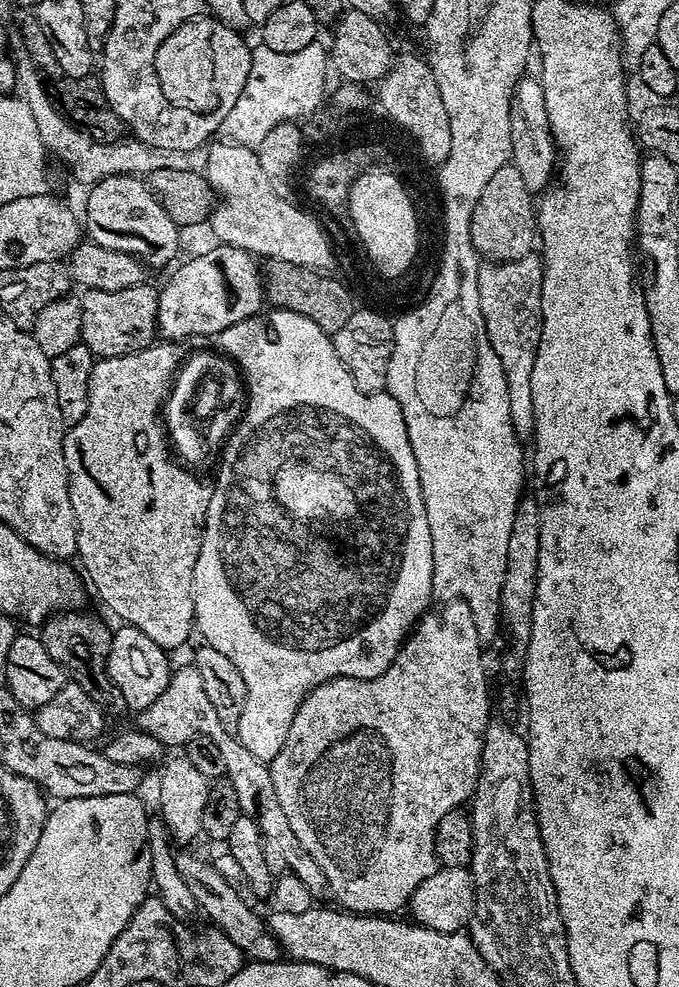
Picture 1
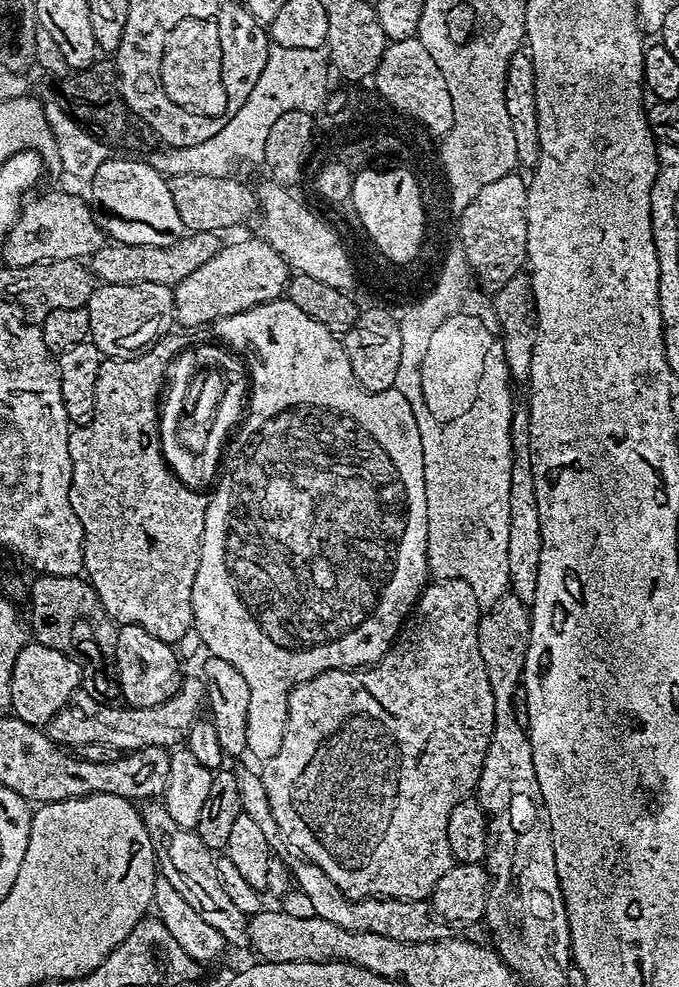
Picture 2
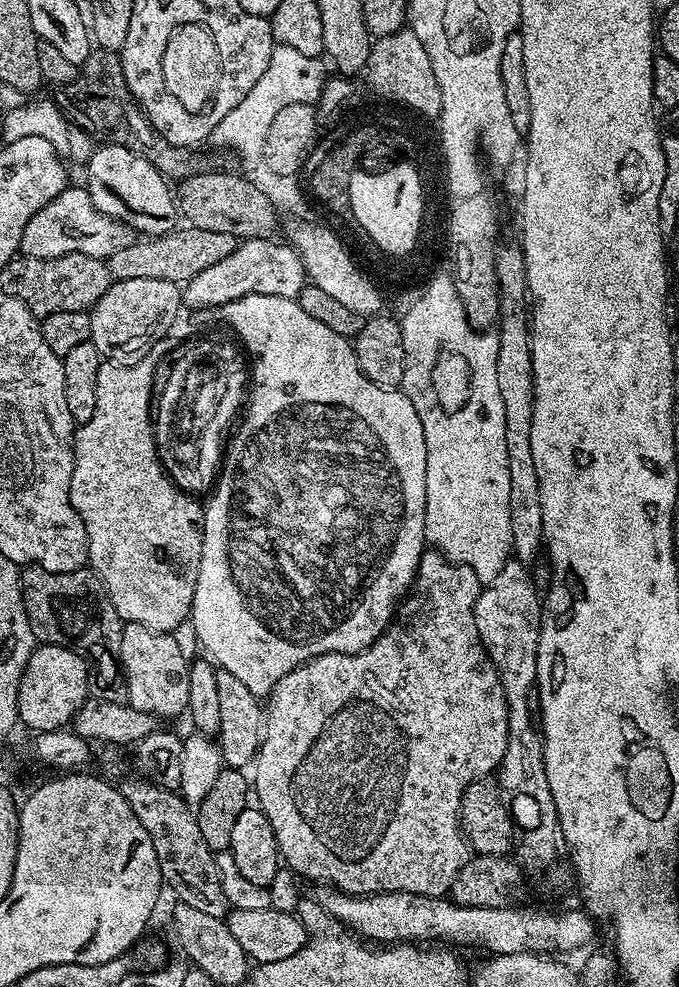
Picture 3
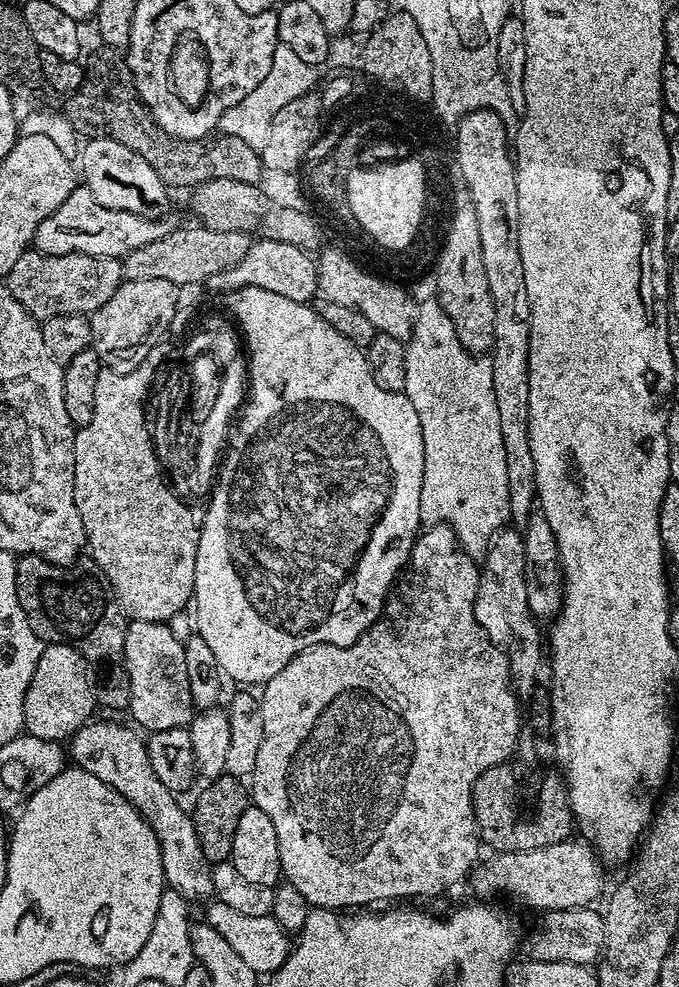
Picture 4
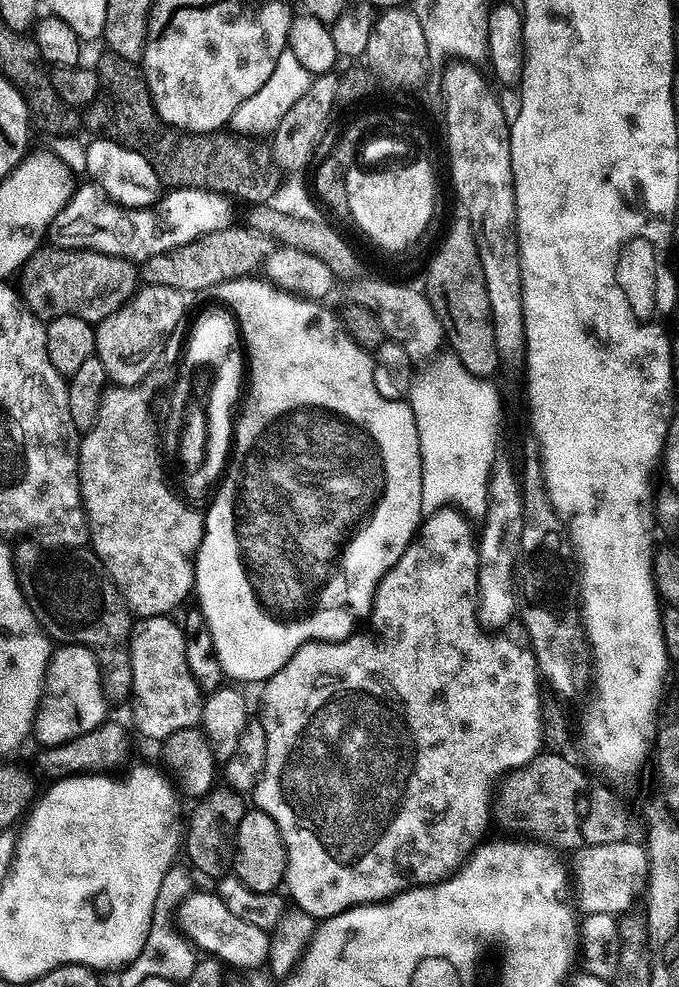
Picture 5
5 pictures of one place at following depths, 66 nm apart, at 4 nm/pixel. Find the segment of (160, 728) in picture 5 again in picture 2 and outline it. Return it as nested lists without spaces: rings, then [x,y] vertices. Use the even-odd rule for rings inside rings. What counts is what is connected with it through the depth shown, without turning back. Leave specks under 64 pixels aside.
[[[119,625],[116,677],[120,680],[120,695],[127,707],[158,706],[180,689],[182,675],[176,651],[173,645],[162,642],[162,638],[154,638],[150,630],[142,630],[142,626]]]

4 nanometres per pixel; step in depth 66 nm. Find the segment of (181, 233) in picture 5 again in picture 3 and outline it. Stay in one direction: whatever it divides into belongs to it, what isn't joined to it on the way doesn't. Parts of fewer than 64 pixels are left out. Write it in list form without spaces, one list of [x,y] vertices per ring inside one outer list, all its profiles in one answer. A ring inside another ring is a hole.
[[[69,186],[58,194],[30,222],[26,222],[26,230],[22,234],[20,252],[30,258],[58,258],[62,254],[86,254],[107,258],[114,255],[118,250],[130,246],[138,239],[137,233],[133,232],[128,224],[120,220],[110,218],[94,206],[87,187]]]

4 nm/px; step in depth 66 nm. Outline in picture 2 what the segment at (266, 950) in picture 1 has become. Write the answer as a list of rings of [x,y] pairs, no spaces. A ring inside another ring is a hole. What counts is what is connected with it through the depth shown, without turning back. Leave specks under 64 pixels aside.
[[[162,802],[145,803],[140,808],[140,817],[156,851],[159,873],[174,886],[174,890],[182,894],[182,898],[186,898],[186,902],[190,902],[190,906],[194,906],[194,910],[198,910],[198,914],[202,914],[202,918],[206,918],[206,922],[210,922],[210,926],[214,926],[214,930],[218,930],[218,934],[222,934],[225,942],[229,945],[247,945],[249,917],[234,906],[226,886],[222,886],[213,849],[203,844],[196,830],[183,828],[174,822],[173,815]]]

